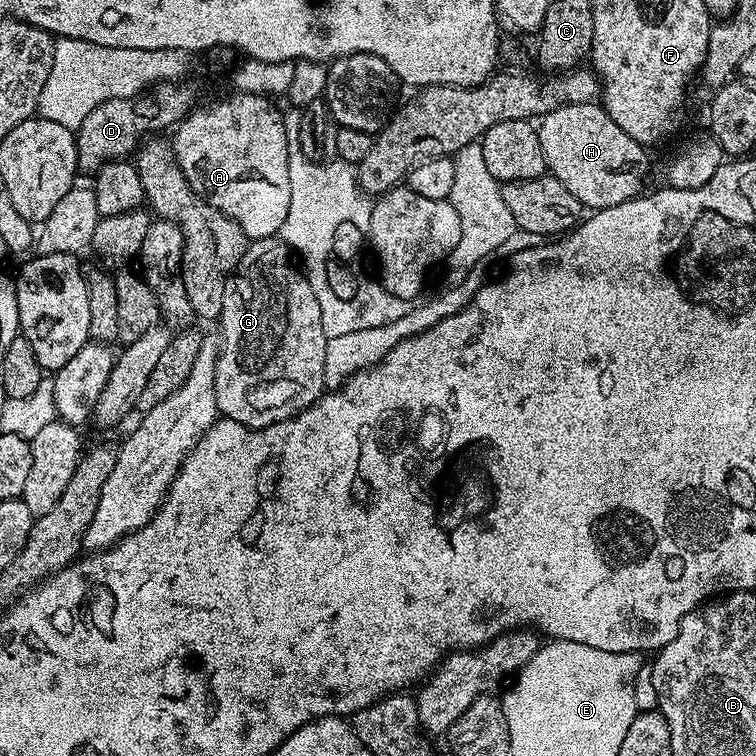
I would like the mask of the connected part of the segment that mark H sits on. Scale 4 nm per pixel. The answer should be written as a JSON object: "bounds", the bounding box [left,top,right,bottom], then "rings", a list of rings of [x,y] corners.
{"bounds":[538,103,648,210],"rings":[[[599,103],[591,104],[567,104],[561,108],[555,108],[539,117],[538,131],[542,142],[542,158],[544,167],[578,202],[582,202],[585,209],[599,210],[618,206],[627,200],[633,200],[635,196],[641,195],[645,187],[644,179],[648,176],[648,156],[645,145],[639,144],[618,122],[610,118],[610,114]]]}

